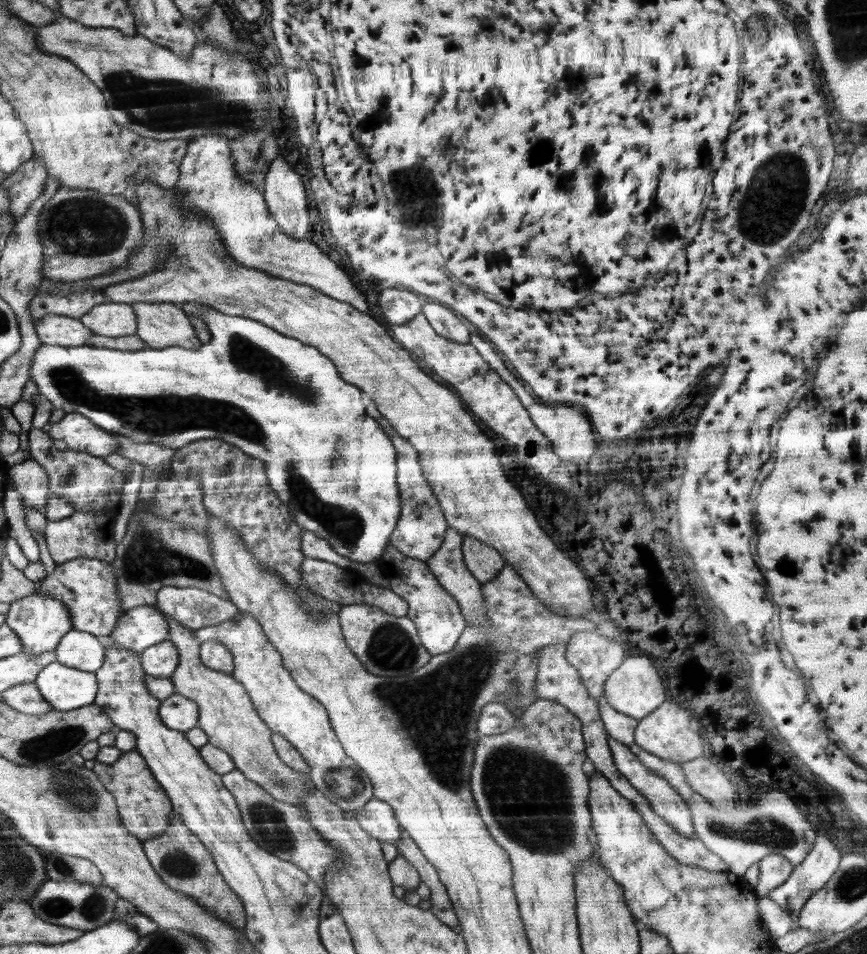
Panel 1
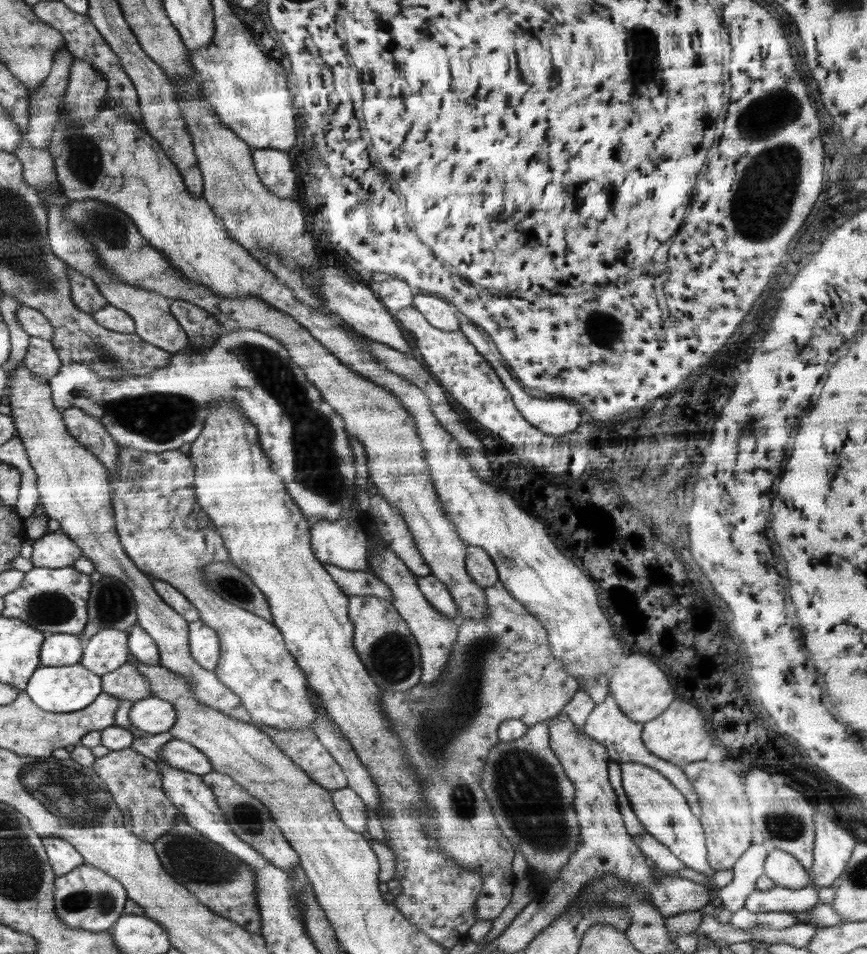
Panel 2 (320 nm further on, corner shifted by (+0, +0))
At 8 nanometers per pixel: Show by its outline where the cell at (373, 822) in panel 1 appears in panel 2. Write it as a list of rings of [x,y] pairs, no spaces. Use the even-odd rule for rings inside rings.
[[[349,787],[332,790],[331,797],[340,820],[350,829],[362,833],[366,829],[367,813],[364,801]]]

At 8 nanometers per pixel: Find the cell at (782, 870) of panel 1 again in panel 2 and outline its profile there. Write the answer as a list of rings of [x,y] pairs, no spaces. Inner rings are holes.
[[[773,849],[764,861],[764,875],[776,885],[789,889],[798,889],[813,884],[808,871],[797,862],[792,854]]]

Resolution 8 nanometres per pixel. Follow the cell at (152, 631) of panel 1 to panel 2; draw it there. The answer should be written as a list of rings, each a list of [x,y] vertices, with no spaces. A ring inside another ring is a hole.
[[[112,628],[102,630],[86,641],[86,648],[79,663],[103,676],[126,664],[129,656],[129,631]]]

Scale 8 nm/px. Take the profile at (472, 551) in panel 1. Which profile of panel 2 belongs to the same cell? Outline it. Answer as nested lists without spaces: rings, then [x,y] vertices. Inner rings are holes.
[[[467,545],[465,567],[474,582],[484,589],[499,581],[495,564],[486,550],[480,546]]]

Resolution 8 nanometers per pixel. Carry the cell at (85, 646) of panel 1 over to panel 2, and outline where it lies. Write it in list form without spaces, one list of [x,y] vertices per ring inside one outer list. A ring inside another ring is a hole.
[[[58,633],[47,635],[39,654],[40,666],[66,666],[82,660],[86,643],[79,635]]]

